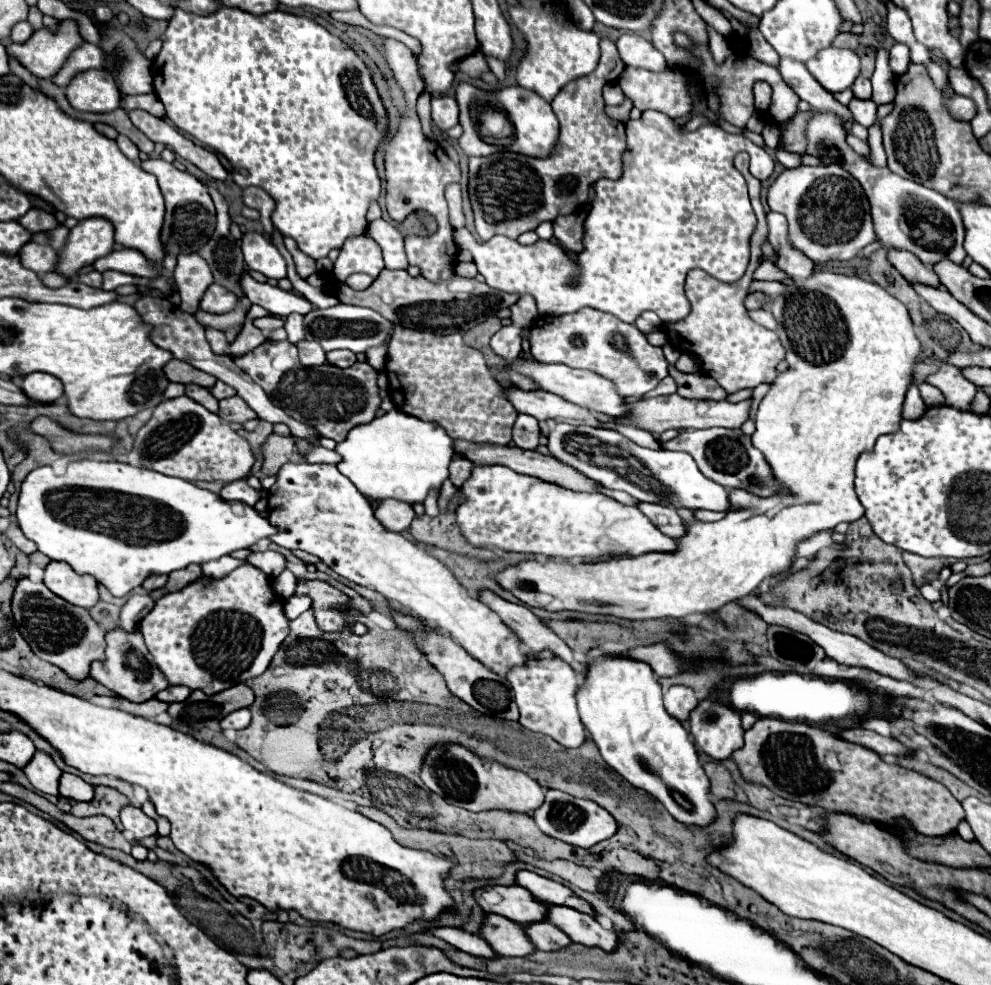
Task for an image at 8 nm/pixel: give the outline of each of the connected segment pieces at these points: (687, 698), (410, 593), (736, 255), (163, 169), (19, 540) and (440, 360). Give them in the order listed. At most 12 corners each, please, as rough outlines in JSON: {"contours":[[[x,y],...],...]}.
{"contours":[[[688,686],[664,692],[666,710],[680,722],[688,718],[698,698]],[[284,464],[272,542],[438,624],[490,670],[522,642],[384,530],[334,464]],[[626,122],[584,250],[454,231],[490,288],[646,334],[688,270],[736,282],[756,216],[720,126]],[[162,158],[142,170],[166,200],[160,234],[170,256],[212,238],[216,210],[206,186]],[[16,522],[6,536],[20,552],[36,552],[36,544],[22,534]],[[394,326],[402,412],[510,444],[518,412],[458,332]]]}

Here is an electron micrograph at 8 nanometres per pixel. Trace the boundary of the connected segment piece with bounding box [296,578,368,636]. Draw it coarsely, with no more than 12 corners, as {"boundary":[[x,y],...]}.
{"boundary":[[296,578],[322,632],[368,632],[348,622],[350,598],[328,582]]}

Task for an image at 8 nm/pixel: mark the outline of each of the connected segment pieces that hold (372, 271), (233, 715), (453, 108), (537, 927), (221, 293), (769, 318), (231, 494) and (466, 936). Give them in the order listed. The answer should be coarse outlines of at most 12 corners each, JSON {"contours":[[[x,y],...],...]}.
{"contours":[[[368,228],[350,236],[334,262],[344,282],[354,272],[376,278],[382,252]],[[240,708],[220,720],[220,728],[242,730],[250,724],[250,710]],[[454,96],[432,98],[432,120],[446,132],[458,124]],[[548,920],[524,924],[538,950],[558,950],[572,942]],[[212,284],[200,310],[214,314],[232,310],[238,298],[224,286]],[[752,310],[750,316],[760,326],[774,330],[778,324],[770,310]],[[240,480],[226,484],[220,496],[254,504],[262,492]],[[452,926],[430,932],[454,948],[494,958],[496,952],[476,934]]]}

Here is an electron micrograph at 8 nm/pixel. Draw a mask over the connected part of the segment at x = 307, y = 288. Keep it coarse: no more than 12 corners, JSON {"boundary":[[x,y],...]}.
{"boundary":[[279,230],[271,240],[287,263],[293,289],[318,308],[339,303],[325,287],[313,287],[301,279]]}

